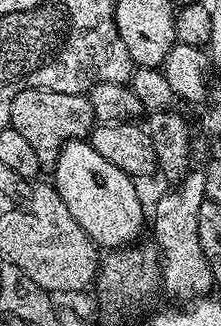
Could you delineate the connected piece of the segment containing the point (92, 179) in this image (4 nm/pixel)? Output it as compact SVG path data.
M85 139L66 141L61 146L61 154L51 167L52 184L57 194L67 203L71 219L83 227L83 231L94 245L102 250L118 249L120 245L134 244L147 229L147 209L141 206L141 197L137 194L138 182L129 174L107 163L99 151Z

